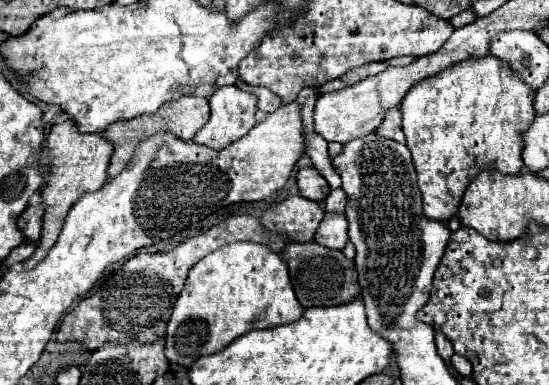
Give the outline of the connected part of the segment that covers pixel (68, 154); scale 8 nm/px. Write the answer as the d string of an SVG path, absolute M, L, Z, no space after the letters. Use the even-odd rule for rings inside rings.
M65 120L61 124L53 124L49 136L47 136L47 146L51 150L51 174L47 178L47 184L43 188L43 206L45 206L45 216L43 216L43 232L41 240L37 244L35 254L23 262L23 268L33 268L37 262L41 262L51 246L57 242L57 236L63 228L65 216L69 208L75 204L77 198L81 198L85 192L95 192L107 182L107 168L109 160L113 154L113 144L101 134L83 134L77 130L77 124L73 120Z

